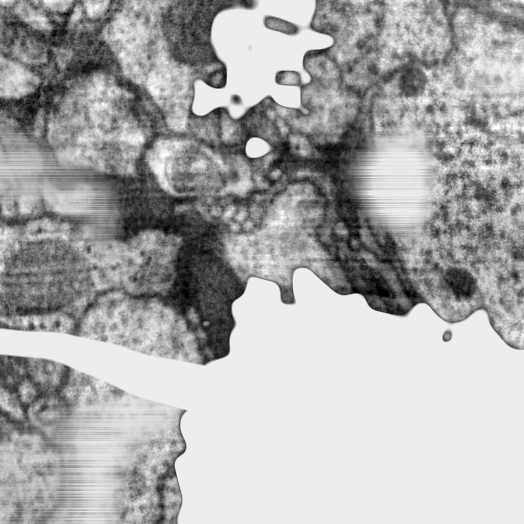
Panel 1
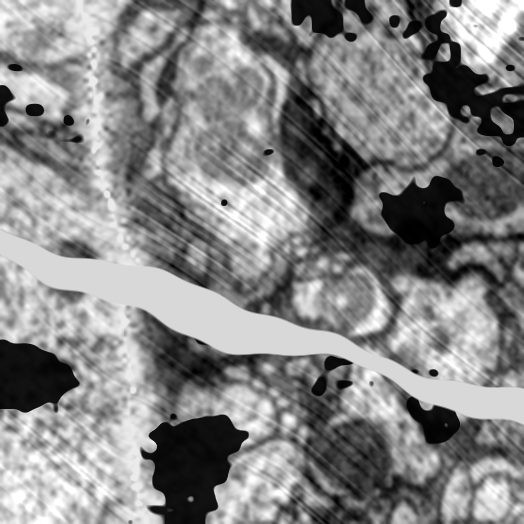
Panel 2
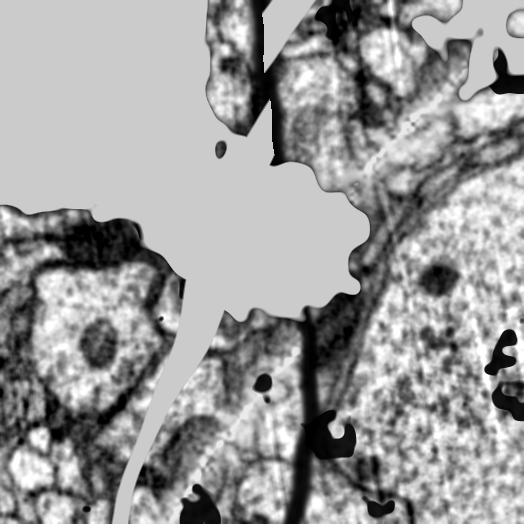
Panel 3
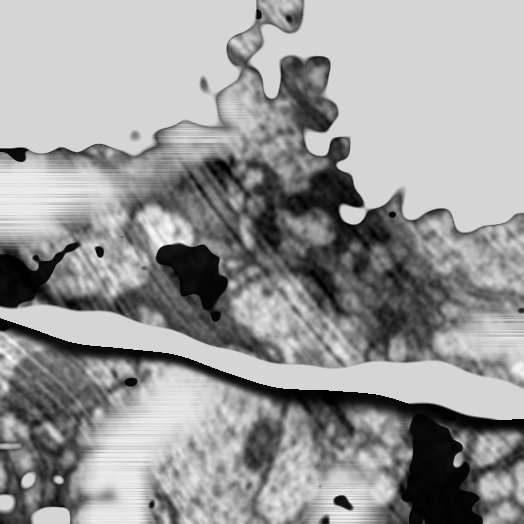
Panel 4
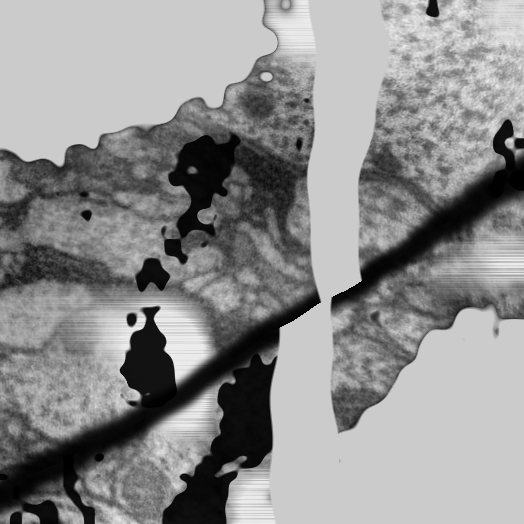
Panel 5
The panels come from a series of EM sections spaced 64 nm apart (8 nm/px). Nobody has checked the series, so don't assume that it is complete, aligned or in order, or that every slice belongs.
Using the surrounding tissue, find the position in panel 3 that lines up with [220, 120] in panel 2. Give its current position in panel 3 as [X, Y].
[300, 141]

